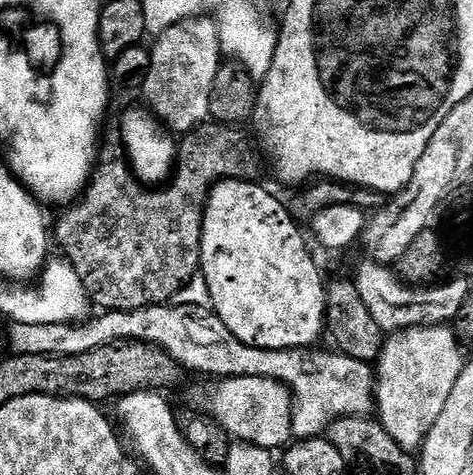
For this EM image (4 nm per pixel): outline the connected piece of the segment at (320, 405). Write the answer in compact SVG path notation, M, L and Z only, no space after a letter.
M243 343L243 371L249 371L249 376L265 379L276 379L287 386L293 398L291 416L291 434L299 441L322 436L333 422L353 416L366 416L369 409L374 408L375 371L349 356L320 349L299 348L297 350L261 350L260 347L247 346Z

